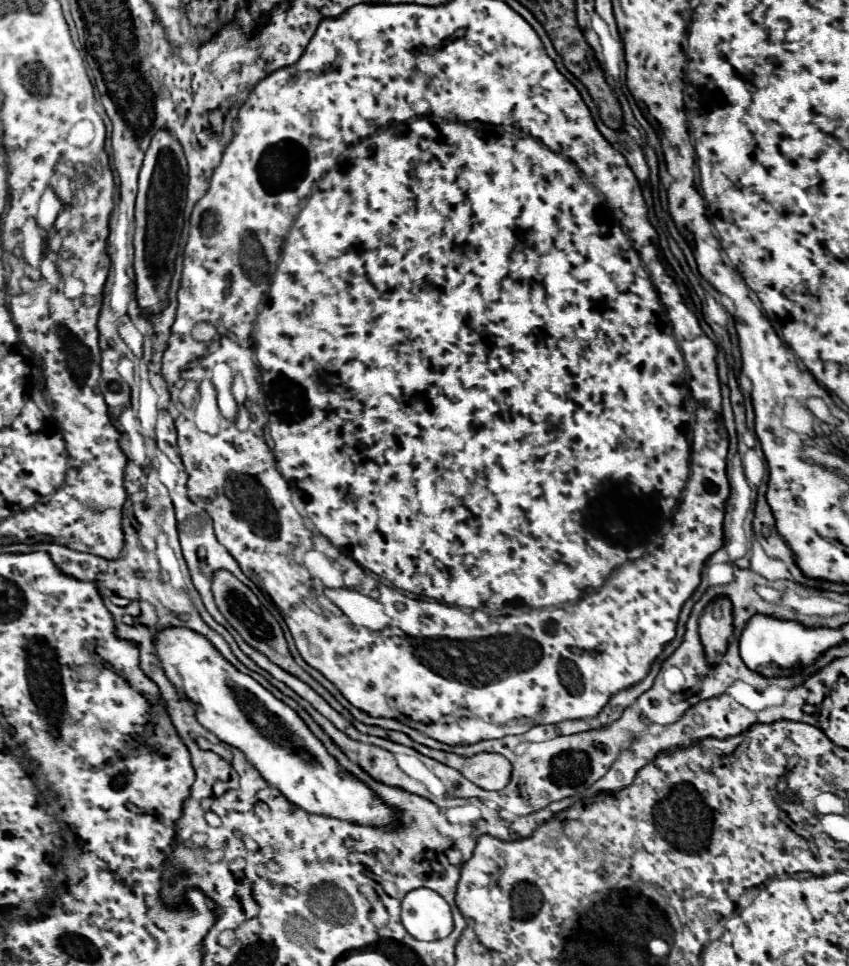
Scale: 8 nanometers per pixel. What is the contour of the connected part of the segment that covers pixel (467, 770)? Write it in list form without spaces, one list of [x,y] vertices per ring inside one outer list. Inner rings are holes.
[[[414,743],[414,749],[460,771],[466,779],[476,783],[482,789],[496,791],[508,785],[508,779],[512,775],[510,761],[500,753],[480,753],[472,757],[462,757],[448,751],[436,751],[430,747],[424,747],[420,743]]]

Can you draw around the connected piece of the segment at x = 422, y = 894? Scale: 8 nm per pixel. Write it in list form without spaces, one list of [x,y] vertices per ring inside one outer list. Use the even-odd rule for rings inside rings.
[[[414,889],[402,899],[402,923],[420,941],[448,937],[454,927],[450,905],[432,889]]]

